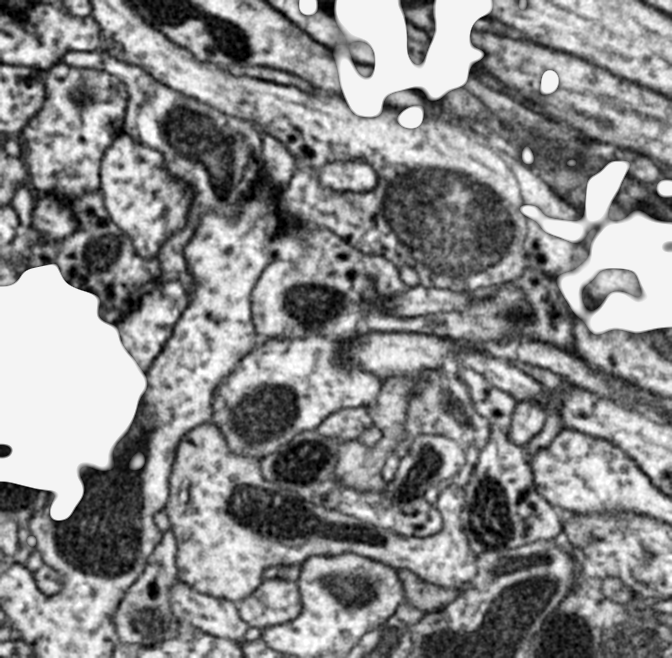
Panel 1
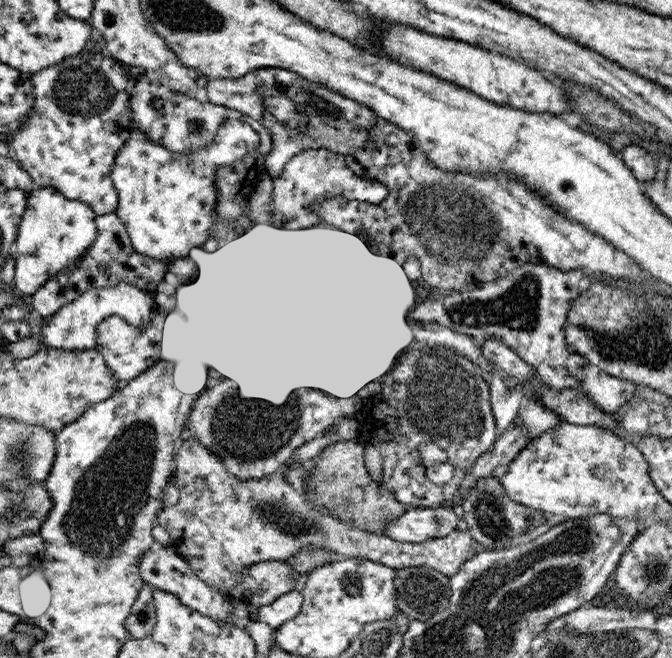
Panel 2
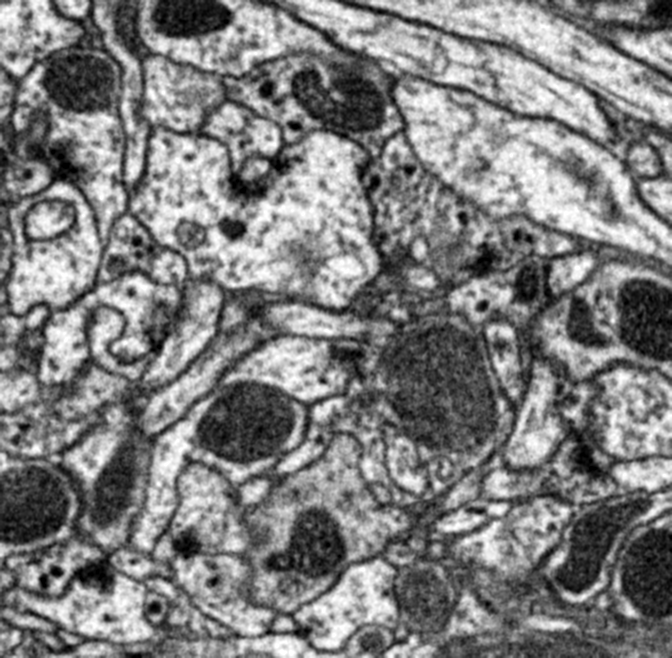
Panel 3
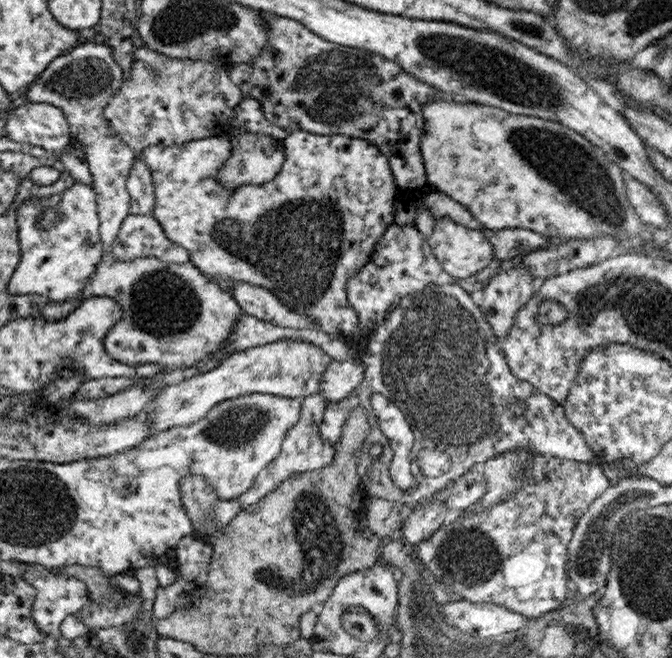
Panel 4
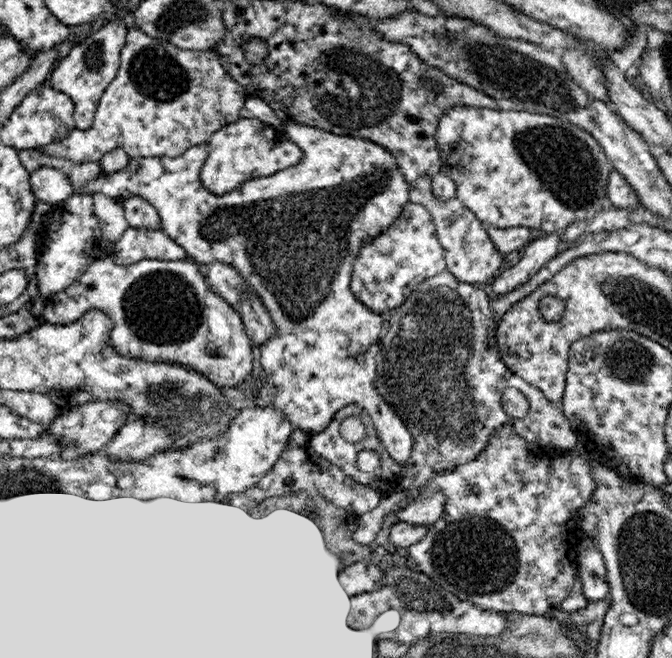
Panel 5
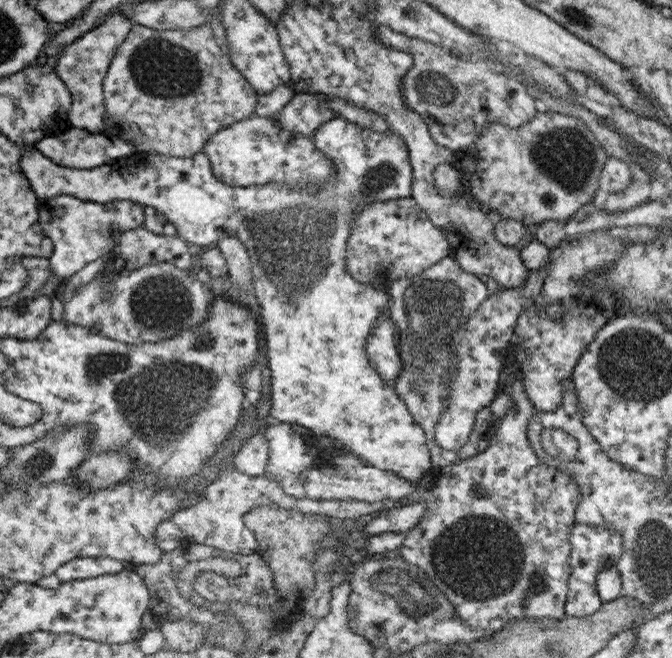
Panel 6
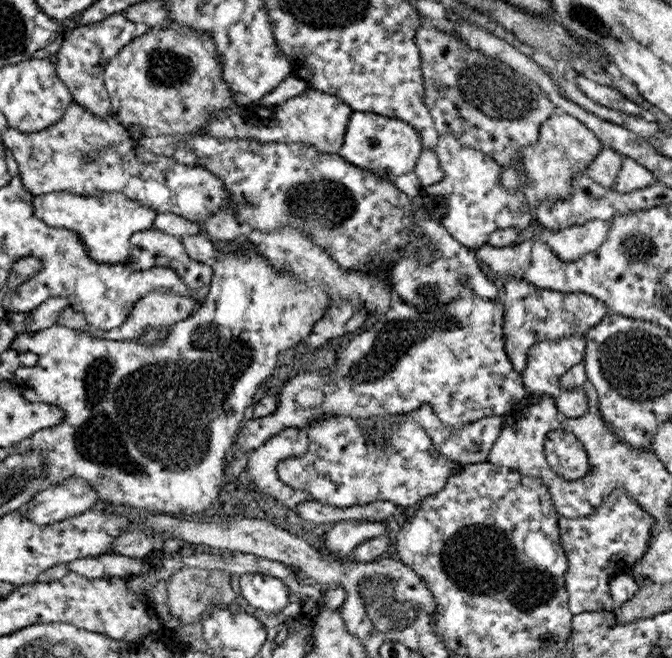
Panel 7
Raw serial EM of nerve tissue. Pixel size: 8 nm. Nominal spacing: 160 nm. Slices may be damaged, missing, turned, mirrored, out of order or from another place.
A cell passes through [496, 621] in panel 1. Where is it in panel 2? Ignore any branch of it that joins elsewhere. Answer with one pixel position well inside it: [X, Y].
[500, 600]

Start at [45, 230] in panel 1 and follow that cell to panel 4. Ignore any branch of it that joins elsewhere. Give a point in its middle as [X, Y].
[57, 261]

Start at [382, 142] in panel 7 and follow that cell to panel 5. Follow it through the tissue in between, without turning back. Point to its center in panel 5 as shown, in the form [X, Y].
[290, 236]

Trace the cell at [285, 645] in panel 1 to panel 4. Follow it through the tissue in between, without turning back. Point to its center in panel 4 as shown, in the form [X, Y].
[376, 590]

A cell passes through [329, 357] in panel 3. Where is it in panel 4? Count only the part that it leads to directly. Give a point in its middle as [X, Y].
[292, 369]

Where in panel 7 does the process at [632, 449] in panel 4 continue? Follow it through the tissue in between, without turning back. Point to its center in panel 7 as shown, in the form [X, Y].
[637, 369]

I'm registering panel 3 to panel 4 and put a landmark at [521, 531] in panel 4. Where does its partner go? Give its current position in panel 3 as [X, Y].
[524, 533]

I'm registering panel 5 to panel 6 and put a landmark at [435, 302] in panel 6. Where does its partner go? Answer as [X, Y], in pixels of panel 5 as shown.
[436, 302]

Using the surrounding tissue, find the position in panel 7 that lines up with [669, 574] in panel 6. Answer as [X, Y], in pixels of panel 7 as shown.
[669, 574]

